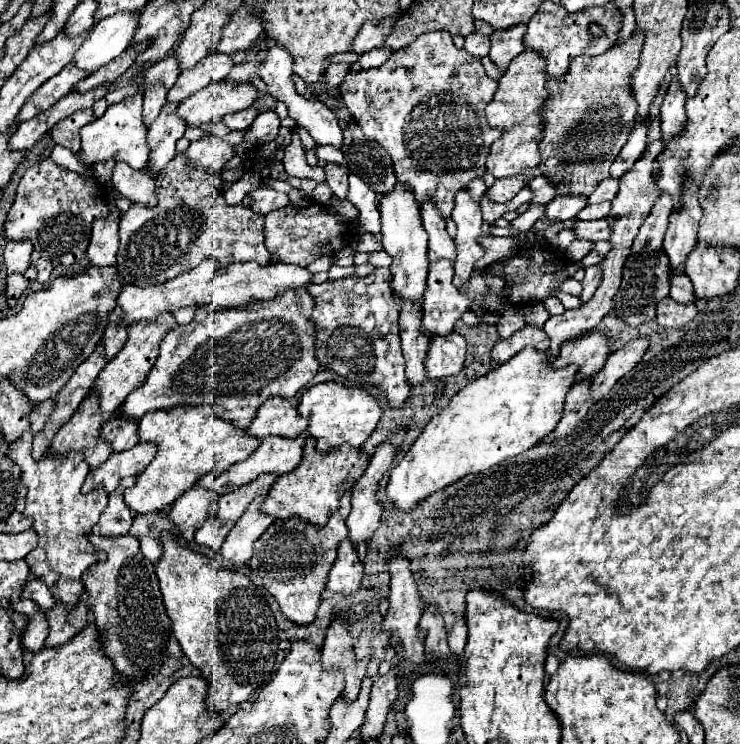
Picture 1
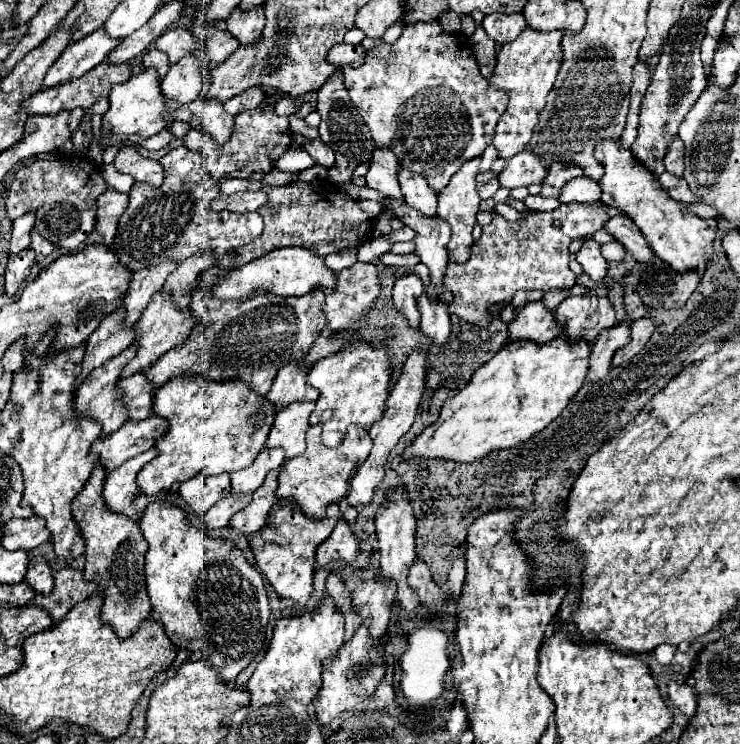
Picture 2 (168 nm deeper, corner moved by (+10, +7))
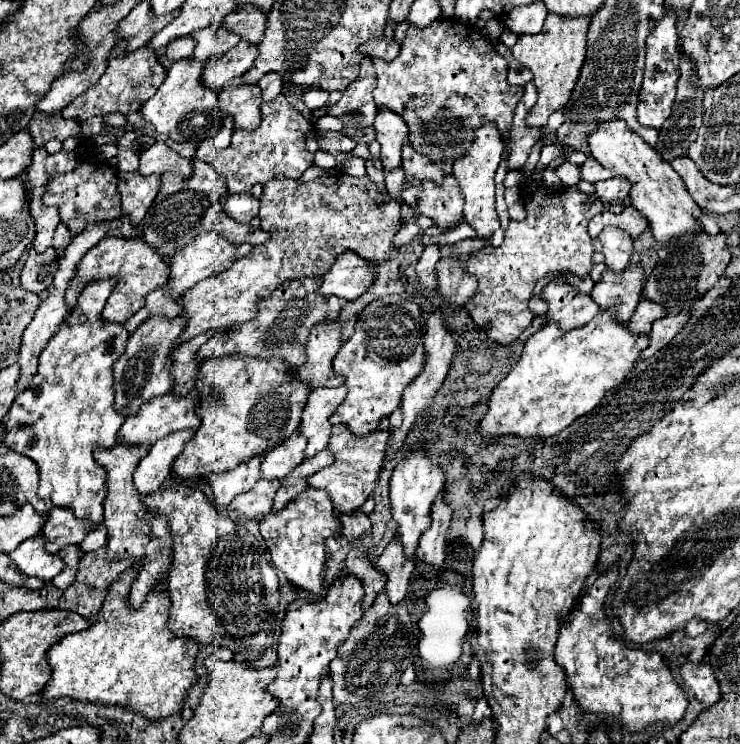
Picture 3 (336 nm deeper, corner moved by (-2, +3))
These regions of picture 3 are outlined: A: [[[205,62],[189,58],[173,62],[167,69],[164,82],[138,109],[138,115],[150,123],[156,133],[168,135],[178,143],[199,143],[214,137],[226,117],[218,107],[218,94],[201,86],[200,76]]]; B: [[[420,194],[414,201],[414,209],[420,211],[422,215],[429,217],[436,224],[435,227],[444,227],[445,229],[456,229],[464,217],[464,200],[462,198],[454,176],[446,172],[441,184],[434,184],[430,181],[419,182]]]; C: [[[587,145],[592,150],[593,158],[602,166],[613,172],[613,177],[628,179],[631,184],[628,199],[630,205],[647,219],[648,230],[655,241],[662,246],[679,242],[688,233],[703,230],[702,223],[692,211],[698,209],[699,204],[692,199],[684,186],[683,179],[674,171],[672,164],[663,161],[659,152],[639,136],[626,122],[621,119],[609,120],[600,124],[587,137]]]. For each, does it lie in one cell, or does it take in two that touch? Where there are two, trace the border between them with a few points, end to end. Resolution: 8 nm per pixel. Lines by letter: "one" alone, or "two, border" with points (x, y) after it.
A: one
B: one
C: one

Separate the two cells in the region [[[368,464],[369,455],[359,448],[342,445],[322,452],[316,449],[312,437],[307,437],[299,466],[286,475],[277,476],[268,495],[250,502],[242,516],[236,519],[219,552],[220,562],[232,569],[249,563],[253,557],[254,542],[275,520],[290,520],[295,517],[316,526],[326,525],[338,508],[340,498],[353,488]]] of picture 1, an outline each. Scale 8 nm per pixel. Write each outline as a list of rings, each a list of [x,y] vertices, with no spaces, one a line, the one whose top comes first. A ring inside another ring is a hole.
[[[307,437],[299,466],[286,475],[277,476],[268,495],[260,503],[260,512],[275,520],[290,520],[295,517],[316,526],[324,526],[338,508],[340,498],[353,488],[368,464],[369,455],[359,448],[342,445],[322,452],[316,449],[312,437]]]
[[[259,497],[250,502],[242,516],[236,519],[219,552],[220,562],[226,567],[237,569],[242,564],[249,563],[253,557],[253,545],[258,537],[268,529],[275,519],[260,512],[260,503],[265,497]]]

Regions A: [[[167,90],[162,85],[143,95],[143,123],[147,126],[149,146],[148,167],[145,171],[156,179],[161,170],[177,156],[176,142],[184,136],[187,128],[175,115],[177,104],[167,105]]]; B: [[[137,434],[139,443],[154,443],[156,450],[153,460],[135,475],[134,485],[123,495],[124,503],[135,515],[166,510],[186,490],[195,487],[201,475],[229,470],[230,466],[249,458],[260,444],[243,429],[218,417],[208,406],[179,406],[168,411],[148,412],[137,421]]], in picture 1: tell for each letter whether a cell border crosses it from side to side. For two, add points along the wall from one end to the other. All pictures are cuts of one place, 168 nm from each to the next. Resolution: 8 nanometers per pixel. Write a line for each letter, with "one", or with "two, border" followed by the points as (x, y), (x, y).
A: two, border (166, 105), (157, 116), (147, 127)
B: one

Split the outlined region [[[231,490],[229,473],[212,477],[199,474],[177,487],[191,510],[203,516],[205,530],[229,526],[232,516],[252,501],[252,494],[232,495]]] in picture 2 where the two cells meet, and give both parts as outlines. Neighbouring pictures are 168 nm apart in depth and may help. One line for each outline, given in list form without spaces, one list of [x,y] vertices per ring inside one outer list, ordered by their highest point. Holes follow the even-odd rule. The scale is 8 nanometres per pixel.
[[[220,473],[212,477],[199,474],[177,487],[177,491],[186,500],[187,505],[191,506],[191,510],[199,516],[208,512],[219,499],[231,494],[231,490],[229,473]]]
[[[252,494],[232,495],[222,497],[210,510],[203,515],[205,530],[220,529],[229,526],[232,516],[252,501]]]

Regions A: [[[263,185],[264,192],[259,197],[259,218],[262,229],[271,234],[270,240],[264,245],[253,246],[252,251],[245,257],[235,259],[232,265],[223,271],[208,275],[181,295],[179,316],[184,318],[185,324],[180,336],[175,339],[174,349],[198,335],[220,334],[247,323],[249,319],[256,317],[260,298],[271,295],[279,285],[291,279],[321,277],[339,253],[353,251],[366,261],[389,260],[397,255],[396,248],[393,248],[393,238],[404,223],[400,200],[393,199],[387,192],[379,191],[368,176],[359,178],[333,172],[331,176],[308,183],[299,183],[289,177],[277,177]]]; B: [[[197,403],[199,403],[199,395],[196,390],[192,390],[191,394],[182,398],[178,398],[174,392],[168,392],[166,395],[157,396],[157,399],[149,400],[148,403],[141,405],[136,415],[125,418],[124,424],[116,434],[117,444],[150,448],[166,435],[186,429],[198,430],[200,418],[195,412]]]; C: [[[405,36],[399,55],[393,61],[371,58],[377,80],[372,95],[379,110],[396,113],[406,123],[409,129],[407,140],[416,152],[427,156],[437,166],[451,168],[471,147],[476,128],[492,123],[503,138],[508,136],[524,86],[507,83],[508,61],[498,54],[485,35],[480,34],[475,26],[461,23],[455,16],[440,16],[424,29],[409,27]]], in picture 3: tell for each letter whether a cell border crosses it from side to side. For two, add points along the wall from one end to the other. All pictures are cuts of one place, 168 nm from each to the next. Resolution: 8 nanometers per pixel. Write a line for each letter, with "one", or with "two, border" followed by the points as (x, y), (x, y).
A: one
B: one
C: one

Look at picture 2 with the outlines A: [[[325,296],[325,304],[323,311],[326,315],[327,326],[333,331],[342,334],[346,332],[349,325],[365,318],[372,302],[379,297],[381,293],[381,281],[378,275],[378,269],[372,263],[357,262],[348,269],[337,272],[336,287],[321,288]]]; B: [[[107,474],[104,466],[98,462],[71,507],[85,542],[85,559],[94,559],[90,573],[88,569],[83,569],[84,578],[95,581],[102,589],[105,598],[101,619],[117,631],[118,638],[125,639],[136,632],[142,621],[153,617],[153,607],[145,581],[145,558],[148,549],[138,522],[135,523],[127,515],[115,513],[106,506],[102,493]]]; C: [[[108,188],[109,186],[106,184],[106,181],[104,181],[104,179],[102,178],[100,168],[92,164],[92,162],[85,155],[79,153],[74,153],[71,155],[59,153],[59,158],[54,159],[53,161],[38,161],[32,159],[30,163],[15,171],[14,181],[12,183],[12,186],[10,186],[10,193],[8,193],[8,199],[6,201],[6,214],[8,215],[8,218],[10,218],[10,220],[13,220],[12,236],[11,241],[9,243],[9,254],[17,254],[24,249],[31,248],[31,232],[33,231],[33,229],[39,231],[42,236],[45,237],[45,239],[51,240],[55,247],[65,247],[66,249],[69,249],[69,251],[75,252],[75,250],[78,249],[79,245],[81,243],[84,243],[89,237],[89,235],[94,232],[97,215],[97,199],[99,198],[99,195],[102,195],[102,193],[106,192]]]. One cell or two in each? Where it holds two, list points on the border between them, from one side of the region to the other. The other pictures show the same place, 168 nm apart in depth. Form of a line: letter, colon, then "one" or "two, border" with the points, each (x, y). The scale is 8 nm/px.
A: one
B: one
C: two, border (12, 219), (33, 210), (36, 213), (34, 228)

